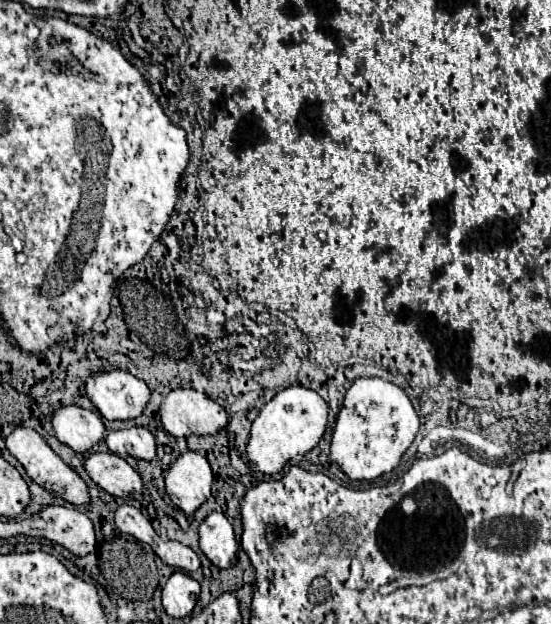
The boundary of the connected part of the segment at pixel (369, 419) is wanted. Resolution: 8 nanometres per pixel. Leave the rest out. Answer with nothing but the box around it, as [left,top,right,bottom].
[331,377,419,479]

